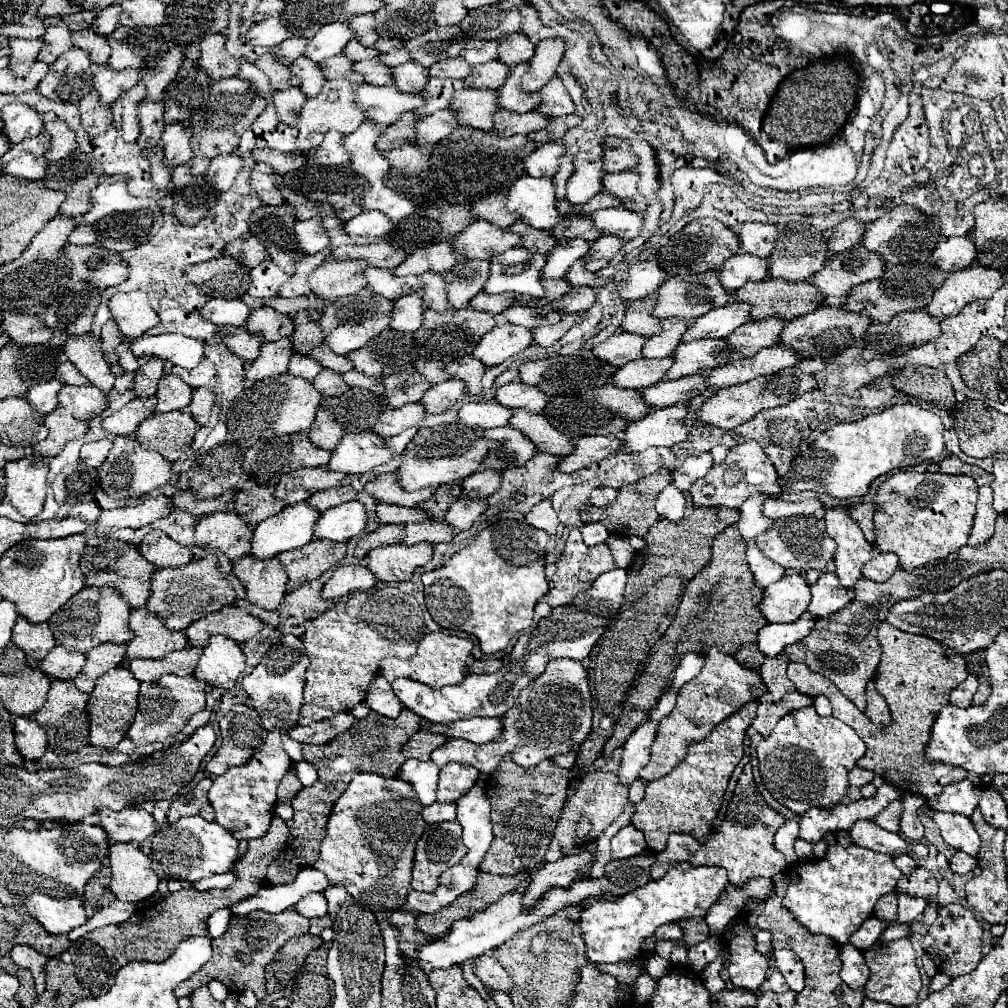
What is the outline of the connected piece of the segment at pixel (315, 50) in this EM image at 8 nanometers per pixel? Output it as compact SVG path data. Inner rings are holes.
M332 22L322 26L316 36L310 40L306 58L312 58L316 62L322 62L330 56L336 56L344 50L348 40L352 40L352 28L350 22Z

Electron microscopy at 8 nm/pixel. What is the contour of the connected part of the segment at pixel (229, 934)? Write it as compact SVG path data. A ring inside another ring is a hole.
M256 910L256 912L252 912L252 914L244 916L244 918L230 916L230 926L228 926L226 934L212 940L212 950L214 950L212 958L192 978L178 984L174 994L178 998L190 996L196 988L206 986L210 980L220 980L230 992L240 994L245 990L251 990L255 993L256 998L262 1002L262 998L266 996L264 966L274 958L278 948L284 946L290 938L308 932L308 926L310 926L310 920L300 916L296 910L286 910L286 912L280 912L280 914L268 914L268 912ZM238 952L248 954L252 958L252 962L242 964L238 960L238 956L236 956Z

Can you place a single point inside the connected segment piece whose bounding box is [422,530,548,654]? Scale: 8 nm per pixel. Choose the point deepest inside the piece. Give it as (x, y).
(477, 592)

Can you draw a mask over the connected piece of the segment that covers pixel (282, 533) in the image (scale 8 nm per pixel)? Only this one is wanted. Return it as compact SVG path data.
M308 502L286 506L276 516L260 522L254 528L252 556L266 560L284 550L296 550L314 538L314 526L320 512Z

